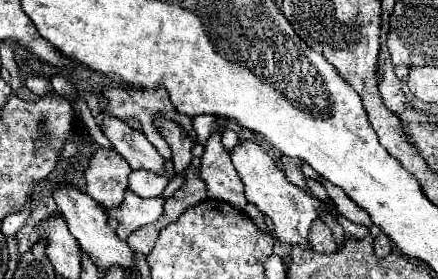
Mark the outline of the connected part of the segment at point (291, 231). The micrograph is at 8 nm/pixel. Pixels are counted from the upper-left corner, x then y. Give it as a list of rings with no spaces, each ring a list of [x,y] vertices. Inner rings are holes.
[[[252,141],[240,143],[238,147],[234,147],[232,151],[232,163],[244,183],[246,189],[246,199],[250,203],[254,203],[266,217],[272,219],[274,225],[274,235],[280,243],[284,245],[298,245],[300,249],[312,249],[308,243],[308,231],[310,231],[310,223],[318,217],[320,211],[328,211],[326,205],[322,201],[318,201],[316,197],[308,195],[306,191],[302,191],[300,187],[296,187],[294,183],[290,183],[284,175],[284,171],[280,171],[276,167],[276,163],[272,161],[272,157],[258,147]]]

